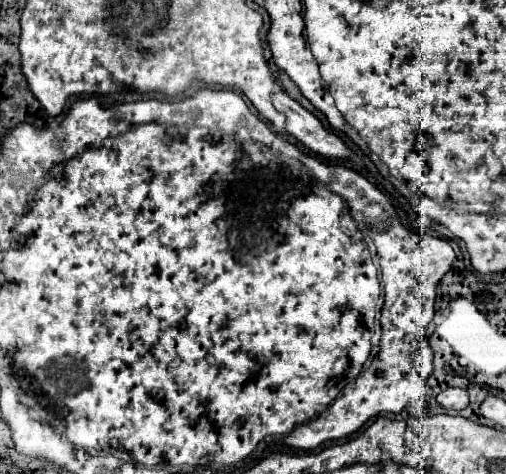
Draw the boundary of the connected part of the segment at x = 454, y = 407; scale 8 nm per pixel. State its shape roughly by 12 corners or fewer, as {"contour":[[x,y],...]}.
{"contour":[[444,389],[436,397],[438,405],[448,411],[468,407],[466,389]]}

